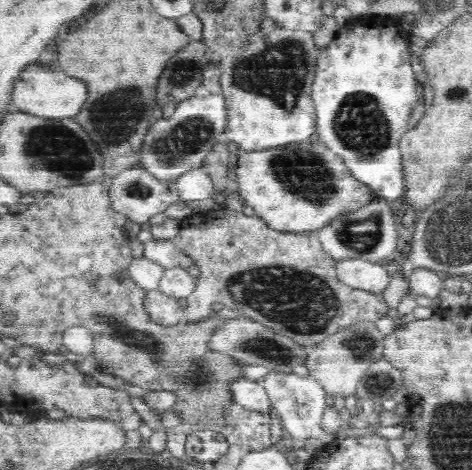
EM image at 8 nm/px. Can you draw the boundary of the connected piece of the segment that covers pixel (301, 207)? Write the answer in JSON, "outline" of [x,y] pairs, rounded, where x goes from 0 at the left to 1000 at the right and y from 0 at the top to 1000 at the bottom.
{"outline":[[[619,302],[614,309],[597,309],[589,315],[593,319],[508,326],[498,364],[500,415],[517,436],[536,443],[540,455],[583,489],[619,496],[672,494],[695,481],[703,466],[767,445],[801,421],[794,417],[794,398],[754,379],[729,338],[708,319],[699,319],[686,302],[627,302],[627,306]]]}

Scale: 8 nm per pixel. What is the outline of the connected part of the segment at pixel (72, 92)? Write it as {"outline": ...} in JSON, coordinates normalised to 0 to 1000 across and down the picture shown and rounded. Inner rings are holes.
{"outline":[[[64,134],[42,151],[23,196],[21,219],[28,236],[59,240],[106,253],[133,253],[159,249],[178,230],[178,217],[186,209],[186,177],[140,157],[127,145],[97,147]]]}

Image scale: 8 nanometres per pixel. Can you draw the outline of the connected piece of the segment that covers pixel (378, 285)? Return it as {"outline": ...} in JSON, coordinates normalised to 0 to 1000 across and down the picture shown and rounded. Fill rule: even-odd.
{"outline":[[[737,551],[714,557],[720,596],[752,615],[786,623],[809,623],[826,604],[831,564],[767,551]]]}

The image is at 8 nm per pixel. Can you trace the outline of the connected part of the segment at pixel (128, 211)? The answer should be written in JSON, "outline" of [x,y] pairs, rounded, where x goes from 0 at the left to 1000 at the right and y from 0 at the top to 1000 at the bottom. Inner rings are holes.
{"outline":[[[280,353],[239,374],[229,402],[231,445],[265,466],[275,464],[299,481],[314,477],[322,460],[350,449],[379,419],[373,404],[358,402],[354,391],[322,379],[318,368],[305,366],[292,353]]]}

